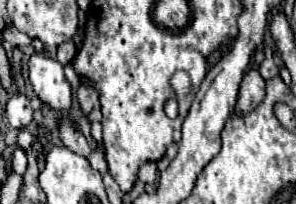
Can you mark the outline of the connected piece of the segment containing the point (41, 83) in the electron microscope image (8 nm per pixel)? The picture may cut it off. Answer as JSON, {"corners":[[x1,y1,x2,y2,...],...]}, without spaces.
{"corners":[[34,53,28,59,28,79,34,93,52,109,68,111,72,105,72,89,64,75,64,67,48,57]]}

